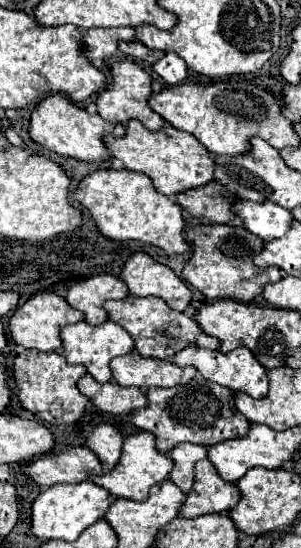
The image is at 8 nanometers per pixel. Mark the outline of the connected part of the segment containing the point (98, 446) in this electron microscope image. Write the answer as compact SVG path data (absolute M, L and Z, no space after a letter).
M108 423L98 425L92 431L92 435L86 439L86 445L102 461L104 471L112 471L118 465L120 455L122 455L122 443L124 443L124 437L120 435L120 431Z

